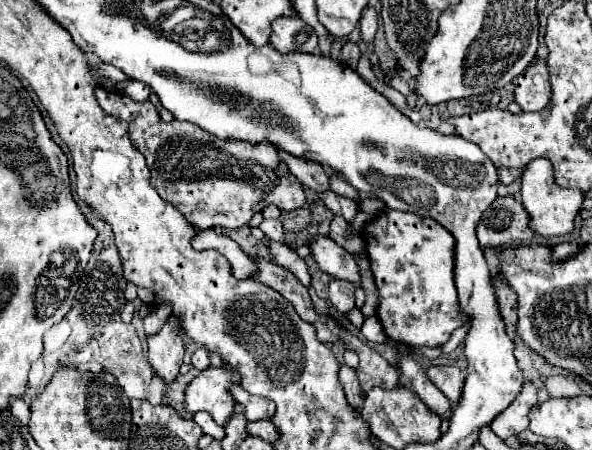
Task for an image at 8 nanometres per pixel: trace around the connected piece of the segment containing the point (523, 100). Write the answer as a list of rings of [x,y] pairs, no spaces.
[[[537,57],[521,75],[513,79],[513,87],[515,87],[515,101],[523,111],[541,111],[551,97],[545,59]]]

